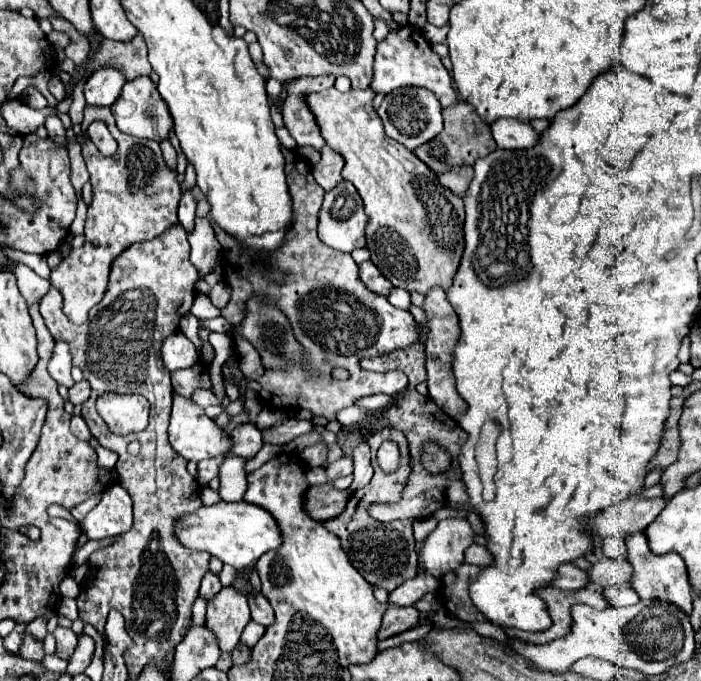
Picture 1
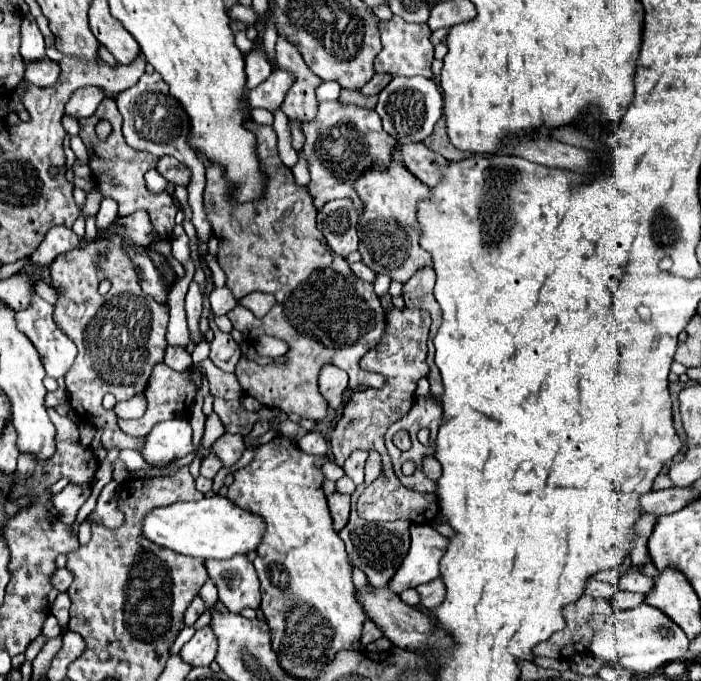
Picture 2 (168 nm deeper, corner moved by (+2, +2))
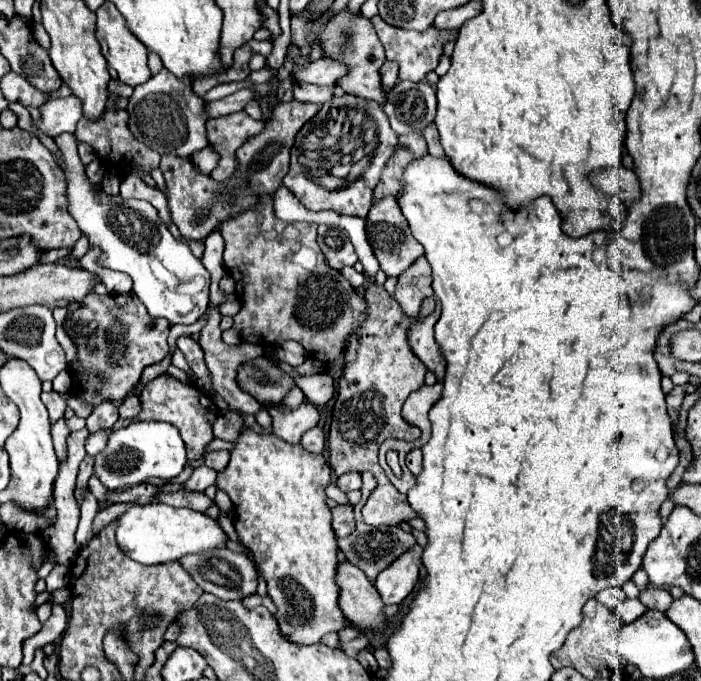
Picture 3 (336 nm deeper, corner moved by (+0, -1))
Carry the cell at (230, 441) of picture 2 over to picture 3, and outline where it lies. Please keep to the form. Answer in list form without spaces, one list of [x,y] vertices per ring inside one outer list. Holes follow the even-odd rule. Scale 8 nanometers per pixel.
[[[218,450],[218,452],[210,452],[206,456],[206,466],[214,468],[214,470],[224,470],[228,466],[228,460],[230,460],[230,452],[228,450]]]

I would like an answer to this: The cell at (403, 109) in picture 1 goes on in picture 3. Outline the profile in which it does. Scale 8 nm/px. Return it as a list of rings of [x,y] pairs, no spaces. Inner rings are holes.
[[[398,82],[382,110],[396,134],[422,132],[436,116],[436,90],[428,82]]]

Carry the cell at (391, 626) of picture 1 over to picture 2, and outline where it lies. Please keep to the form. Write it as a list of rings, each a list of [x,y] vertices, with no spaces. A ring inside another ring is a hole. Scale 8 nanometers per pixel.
[[[366,621],[364,623],[364,629],[362,629],[362,637],[360,637],[360,643],[372,643],[372,641],[376,641],[376,639],[380,639],[382,637],[382,631],[372,623],[372,621]]]

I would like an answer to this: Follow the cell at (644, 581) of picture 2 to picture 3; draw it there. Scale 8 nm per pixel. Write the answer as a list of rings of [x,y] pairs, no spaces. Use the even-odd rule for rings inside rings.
[[[648,586],[646,590],[642,590],[638,598],[646,608],[654,608],[654,610],[660,610],[660,612],[664,612],[672,604],[670,592],[664,590],[664,588],[656,588],[656,586]]]

